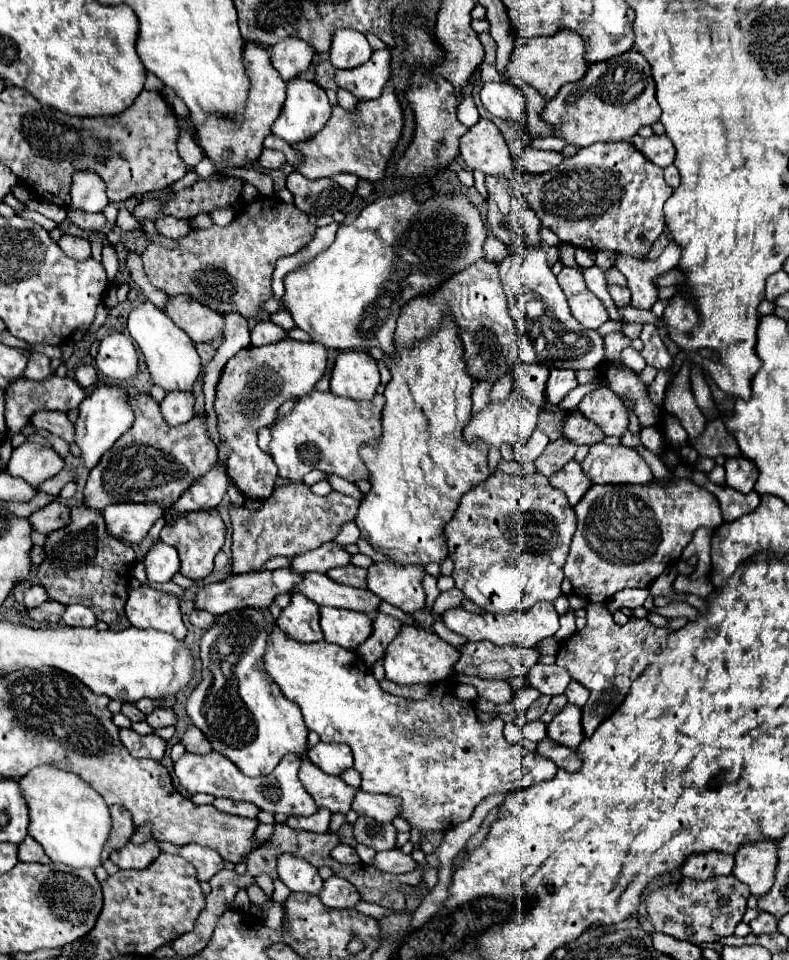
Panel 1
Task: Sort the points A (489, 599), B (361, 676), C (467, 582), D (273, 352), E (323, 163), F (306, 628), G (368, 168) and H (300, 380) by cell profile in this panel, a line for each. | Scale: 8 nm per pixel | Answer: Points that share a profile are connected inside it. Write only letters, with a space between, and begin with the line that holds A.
A C
B
D H
E G
F

